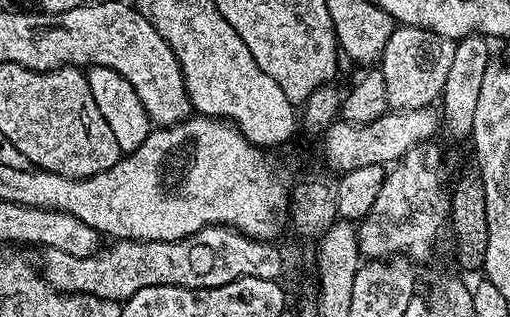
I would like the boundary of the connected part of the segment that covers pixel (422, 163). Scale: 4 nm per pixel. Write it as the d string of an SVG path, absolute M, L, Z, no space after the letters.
M434 143L416 145L393 162L372 211L357 226L359 254L366 259L405 255L414 263L426 261L434 253L438 228L447 221L448 189L442 186L442 153Z

